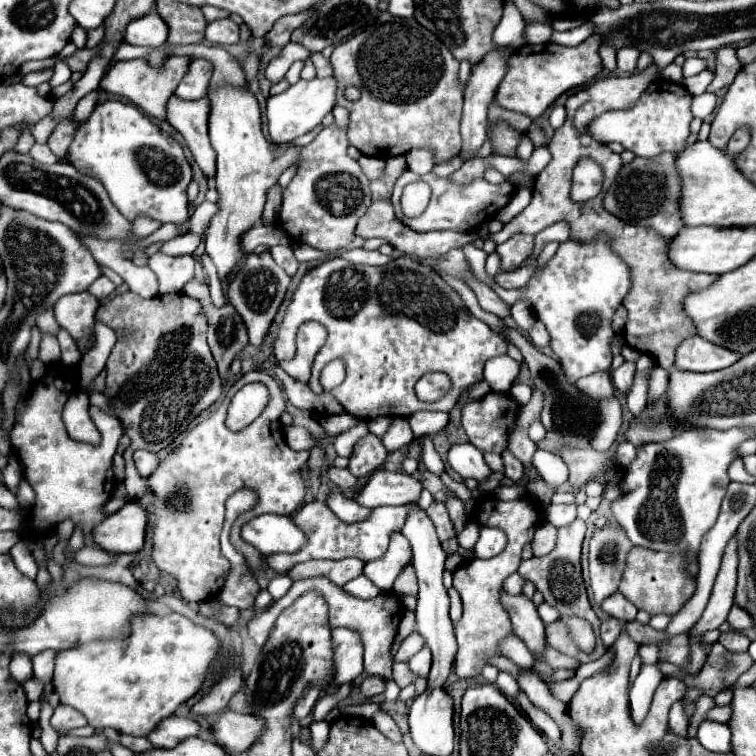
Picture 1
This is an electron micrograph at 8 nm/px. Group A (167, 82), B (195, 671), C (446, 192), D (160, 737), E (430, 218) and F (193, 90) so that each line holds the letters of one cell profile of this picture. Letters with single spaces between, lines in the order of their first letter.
A
B
C E
D
F

